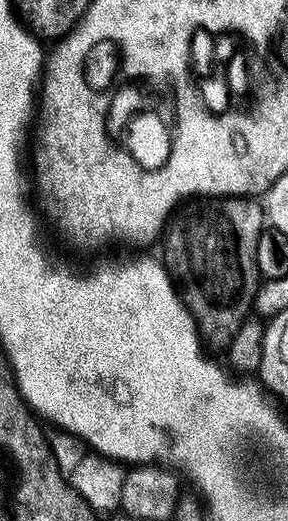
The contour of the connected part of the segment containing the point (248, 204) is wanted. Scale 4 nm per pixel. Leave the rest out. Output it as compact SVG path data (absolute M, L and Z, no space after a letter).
M207 198L190 201L170 221L163 235L163 243L165 242L163 265L168 270L174 286L177 287L182 302L191 312L202 343L210 351L228 351L235 334L254 309L259 285L255 248L259 248L259 236L265 221L266 216L260 201L251 198Z

